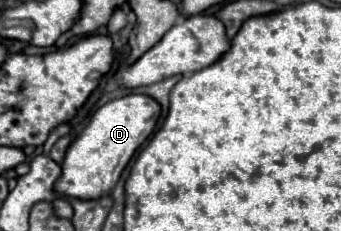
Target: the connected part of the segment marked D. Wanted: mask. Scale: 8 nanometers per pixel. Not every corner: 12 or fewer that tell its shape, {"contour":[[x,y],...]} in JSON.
{"contour":[[160,104],[100,106],[68,146],[58,196],[96,200],[154,132]]}

